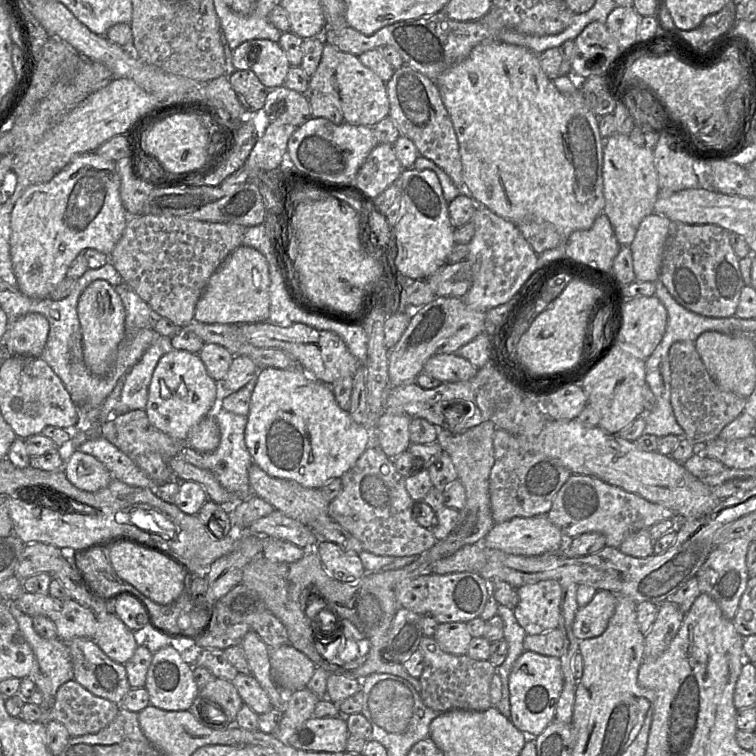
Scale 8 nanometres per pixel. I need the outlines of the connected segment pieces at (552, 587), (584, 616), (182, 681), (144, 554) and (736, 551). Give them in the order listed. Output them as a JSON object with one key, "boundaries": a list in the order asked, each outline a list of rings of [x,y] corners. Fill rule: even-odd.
{"boundaries":[[[[541,580],[515,589],[513,611],[526,634],[542,634],[558,627],[562,599],[559,580]]],[[[600,589],[585,606],[579,607],[573,623],[573,633],[580,641],[601,635],[614,614],[617,595]]],[[[181,642],[178,646],[167,645],[153,653],[144,688],[152,706],[166,711],[189,710],[199,689],[193,676],[193,667],[182,659]]],[[[110,539],[104,543],[101,550],[109,557],[114,571],[121,579],[131,584],[155,603],[161,605],[170,604],[180,596],[185,587],[184,572],[179,565],[135,542]]],[[[737,538],[715,546],[696,574],[700,592],[710,595],[718,604],[723,616],[729,620],[734,619],[750,578],[746,565],[750,542],[751,540],[746,538]]]]}

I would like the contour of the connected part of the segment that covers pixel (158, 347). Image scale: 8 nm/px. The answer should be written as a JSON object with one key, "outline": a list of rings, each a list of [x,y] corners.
{"outline":[[[170,341],[152,344],[126,373],[119,401],[108,419],[115,419],[131,410],[146,408],[153,372],[160,358],[169,350],[169,343]]]}

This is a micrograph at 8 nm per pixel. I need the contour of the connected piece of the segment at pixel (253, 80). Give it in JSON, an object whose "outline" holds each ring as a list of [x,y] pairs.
{"outline":[[[251,69],[234,70],[228,77],[236,96],[247,114],[256,114],[264,107],[265,99],[271,90],[264,86]]]}

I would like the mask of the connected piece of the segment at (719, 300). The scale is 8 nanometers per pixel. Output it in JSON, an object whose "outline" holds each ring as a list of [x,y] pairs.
{"outline":[[[679,221],[670,223],[659,279],[681,306],[710,318],[735,315],[745,286],[739,258],[730,244],[730,232],[718,225]]]}

